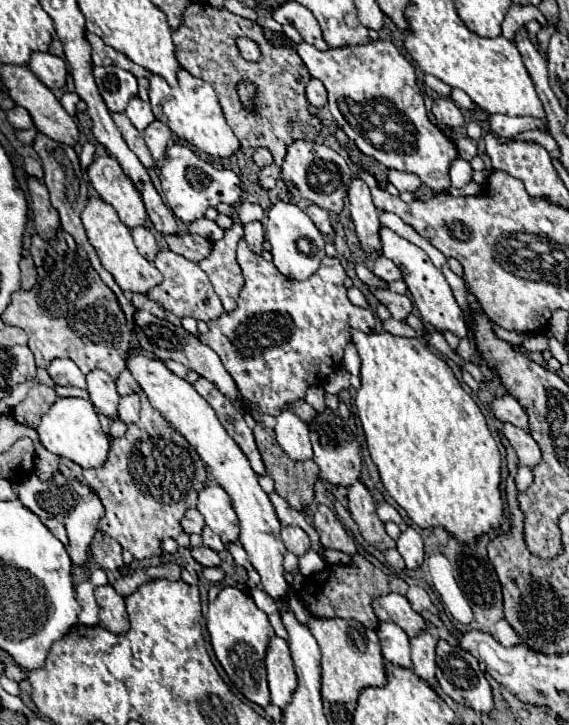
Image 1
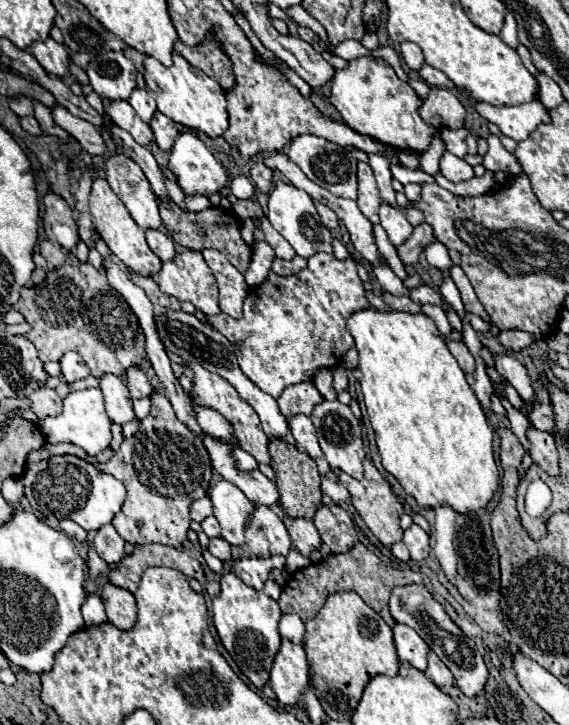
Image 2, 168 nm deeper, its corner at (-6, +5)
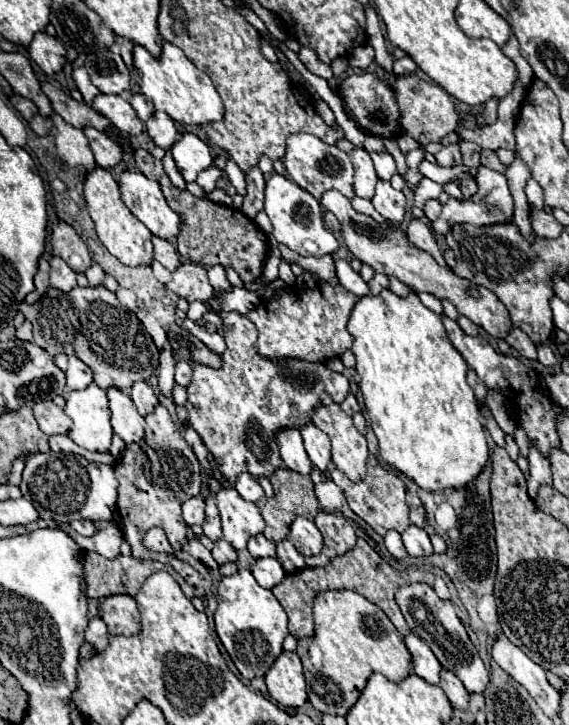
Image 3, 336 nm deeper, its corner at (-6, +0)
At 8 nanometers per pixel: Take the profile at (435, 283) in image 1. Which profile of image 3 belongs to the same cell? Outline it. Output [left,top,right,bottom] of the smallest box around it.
[372,181,406,225]

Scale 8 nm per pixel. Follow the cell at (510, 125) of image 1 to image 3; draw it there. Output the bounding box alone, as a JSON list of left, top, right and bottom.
[394,55,418,77]

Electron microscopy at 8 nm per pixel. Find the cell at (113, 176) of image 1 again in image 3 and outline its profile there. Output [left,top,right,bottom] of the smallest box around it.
[118,171,182,239]

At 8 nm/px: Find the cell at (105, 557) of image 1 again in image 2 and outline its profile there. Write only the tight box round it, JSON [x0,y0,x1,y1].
[94,524,124,564]

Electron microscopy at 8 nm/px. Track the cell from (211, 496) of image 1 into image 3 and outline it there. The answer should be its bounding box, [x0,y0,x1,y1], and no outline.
[216,489,264,549]

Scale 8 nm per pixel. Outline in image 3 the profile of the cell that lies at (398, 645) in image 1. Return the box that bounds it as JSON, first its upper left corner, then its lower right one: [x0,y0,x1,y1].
[404,633,442,685]

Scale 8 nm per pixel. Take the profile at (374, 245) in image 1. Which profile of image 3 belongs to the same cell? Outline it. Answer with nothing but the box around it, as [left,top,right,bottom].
[350,147,378,201]

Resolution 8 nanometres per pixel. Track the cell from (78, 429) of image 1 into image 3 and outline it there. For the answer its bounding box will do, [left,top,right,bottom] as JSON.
[64,383,112,451]

